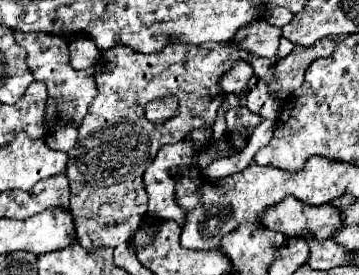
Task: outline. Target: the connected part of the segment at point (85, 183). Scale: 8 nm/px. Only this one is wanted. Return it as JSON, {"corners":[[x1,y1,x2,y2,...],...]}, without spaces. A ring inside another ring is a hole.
{"corners":[[169,41,161,51,153,55,141,55,131,47,117,45,109,51,103,51,95,63,95,81,97,81,97,97,93,99,89,113,85,115,83,123,79,125,79,139,77,145,67,153,67,179,71,185,71,213,77,225,77,239,81,247,87,251,99,247,117,247,127,243,133,231,141,225,141,219,147,213,147,193,143,187,143,171,153,161,157,147,167,143,183,141,191,129,213,125,215,113,223,101,223,91,219,87,221,75,235,63,235,61,249,61,255,75,263,77,265,83,273,79,275,59,265,59,255,53,247,53,239,45,187,45,181,41],[165,95,173,95,179,99,179,113,167,119,165,123,151,123,145,119,145,105,155,99,163,99]]}

